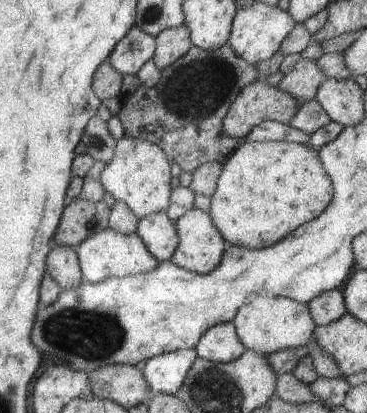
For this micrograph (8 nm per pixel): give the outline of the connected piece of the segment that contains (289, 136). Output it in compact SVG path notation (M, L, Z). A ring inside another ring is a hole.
M273 120L260 121L250 129L244 138L246 141L284 141L309 145L309 136L290 125L280 124Z

